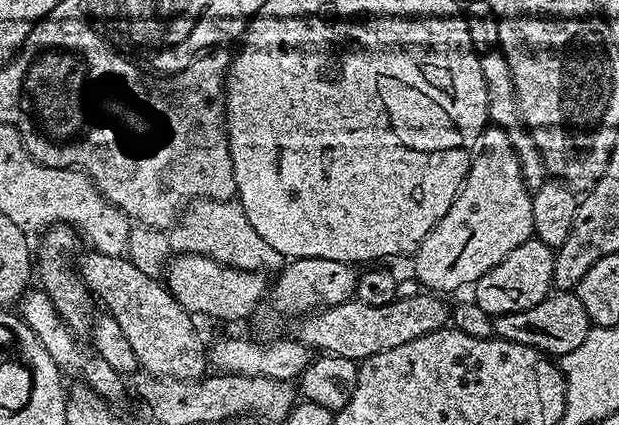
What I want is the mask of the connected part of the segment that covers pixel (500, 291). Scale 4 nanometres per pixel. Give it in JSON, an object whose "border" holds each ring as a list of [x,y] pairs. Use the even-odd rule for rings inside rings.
{"border":[[[530,237],[527,242],[520,244],[520,248],[512,248],[512,252],[508,252],[508,256],[504,256],[496,268],[484,272],[484,276],[473,283],[473,303],[491,316],[524,312],[540,304],[540,300],[551,293],[554,284],[554,255],[555,251],[548,244]]]}

